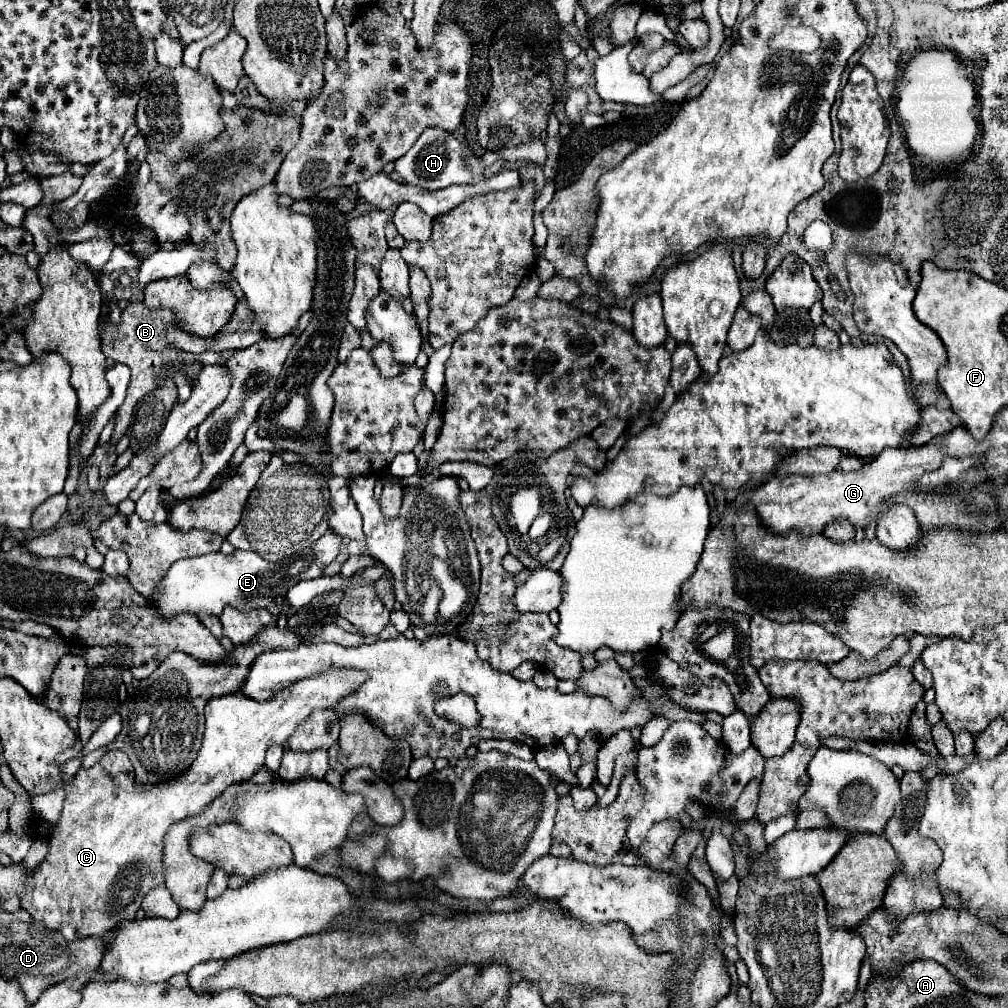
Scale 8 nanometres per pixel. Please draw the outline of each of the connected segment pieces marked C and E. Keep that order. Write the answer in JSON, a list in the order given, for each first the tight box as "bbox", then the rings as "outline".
[{"bbox":[20,669,368,941],"outline":[[[330,669],[314,677],[306,677],[276,693],[268,701],[252,701],[240,697],[240,693],[214,697],[205,706],[205,731],[202,749],[194,763],[176,779],[154,783],[154,785],[136,785],[134,769],[128,757],[120,751],[106,753],[94,767],[80,767],[78,773],[64,783],[66,801],[58,823],[52,827],[50,849],[46,859],[32,871],[30,881],[20,893],[20,905],[30,915],[40,915],[42,923],[48,929],[60,931],[66,941],[86,939],[92,935],[104,935],[116,929],[122,921],[132,921],[138,911],[138,899],[142,899],[150,889],[164,883],[162,877],[162,839],[168,827],[186,817],[200,815],[216,797],[220,797],[230,785],[250,779],[256,771],[264,767],[266,749],[274,743],[284,743],[294,733],[296,723],[304,721],[314,709],[334,709],[340,699],[358,691],[368,673],[360,669]]]},{"bbox":[152,529,342,617],"outline":[[[328,529],[310,549],[304,549],[304,553],[296,553],[292,557],[286,557],[280,563],[268,563],[254,551],[234,551],[230,555],[224,553],[206,553],[200,557],[180,559],[172,563],[168,569],[162,585],[164,589],[158,591],[152,599],[156,609],[164,617],[172,617],[178,613],[210,613],[220,615],[224,605],[232,605],[238,609],[258,609],[268,607],[276,597],[284,597],[292,585],[306,579],[316,579],[322,575],[324,567],[330,565],[338,551],[340,551],[342,537]]]}]

